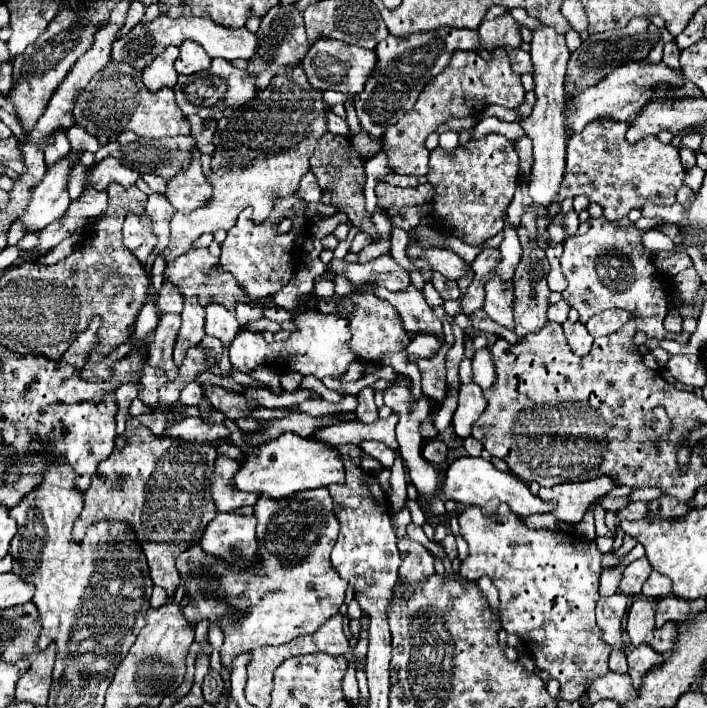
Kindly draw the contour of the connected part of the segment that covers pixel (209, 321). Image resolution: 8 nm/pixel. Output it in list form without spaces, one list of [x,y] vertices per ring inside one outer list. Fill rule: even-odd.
[[[220,304],[206,306],[206,334],[218,338],[223,346],[223,356],[218,365],[221,370],[227,371],[232,367],[229,361],[229,348],[238,330],[240,330],[240,324],[236,322],[234,312],[226,310]]]

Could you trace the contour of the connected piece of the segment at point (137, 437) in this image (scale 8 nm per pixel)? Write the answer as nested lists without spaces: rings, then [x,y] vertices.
[[[144,426],[136,428],[128,436],[128,444],[124,450],[112,452],[110,458],[106,458],[102,464],[98,464],[98,472],[92,476],[92,484],[84,494],[84,510],[82,510],[80,518],[74,522],[74,532],[72,532],[74,540],[82,542],[82,538],[86,536],[86,530],[92,524],[98,524],[104,520],[106,522],[116,520],[116,522],[130,524],[130,528],[134,530],[134,534],[144,550],[144,556],[148,560],[152,582],[156,586],[162,586],[168,596],[174,596],[174,592],[180,584],[180,576],[174,566],[174,560],[186,548],[200,542],[206,524],[216,514],[214,502],[210,500],[210,472],[214,472],[214,456],[216,456],[216,448],[208,442],[206,444],[186,444],[184,440],[162,440],[162,438],[156,438],[150,432],[146,432]]]

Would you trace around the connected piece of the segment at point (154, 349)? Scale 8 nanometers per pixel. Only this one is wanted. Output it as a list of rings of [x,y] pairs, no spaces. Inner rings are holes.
[[[164,314],[148,342],[148,364],[162,368],[168,378],[178,374],[178,367],[172,362],[172,348],[180,328],[180,314]]]

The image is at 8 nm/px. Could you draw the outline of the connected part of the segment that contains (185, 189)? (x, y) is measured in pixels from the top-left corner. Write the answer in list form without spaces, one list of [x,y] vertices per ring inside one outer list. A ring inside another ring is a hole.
[[[192,150],[190,164],[166,182],[164,196],[178,212],[192,212],[198,204],[202,204],[202,200],[210,198],[210,184],[206,184],[202,174],[198,150]]]

